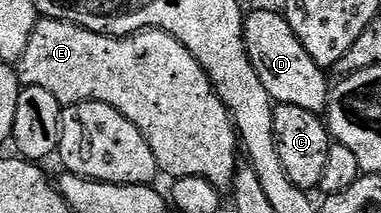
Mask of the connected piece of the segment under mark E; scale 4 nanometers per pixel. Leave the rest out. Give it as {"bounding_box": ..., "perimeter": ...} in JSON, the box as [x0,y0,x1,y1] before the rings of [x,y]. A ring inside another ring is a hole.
{"bounding_box":[18,18,238,188],"perimeter":[[[41,18],[30,33],[26,53],[22,53],[18,64],[18,74],[23,86],[47,89],[62,105],[101,103],[118,109],[126,121],[138,125],[138,133],[146,137],[146,145],[150,145],[150,153],[154,153],[157,168],[168,177],[206,177],[206,181],[218,188],[231,188],[238,166],[236,128],[202,65],[198,65],[195,57],[173,35],[150,30],[115,39],[113,35],[99,35],[66,21]]]}

